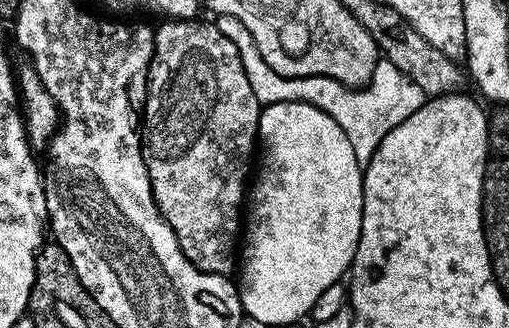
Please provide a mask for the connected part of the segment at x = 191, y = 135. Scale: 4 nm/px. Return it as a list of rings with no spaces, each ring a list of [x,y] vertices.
[[[195,18],[192,20],[172,20],[163,23],[163,28],[160,27],[154,33],[154,57],[150,63],[150,90],[146,93],[146,114],[144,117],[144,127],[141,129],[142,134],[142,153],[146,159],[146,165],[148,166],[148,174],[150,175],[150,181],[152,182],[152,190],[154,191],[154,197],[158,203],[158,209],[163,218],[168,222],[168,226],[172,226],[172,230],[176,234],[176,238],[180,242],[180,250],[184,250],[184,254],[188,258],[188,262],[192,262],[197,266],[201,272],[207,272],[210,276],[225,276],[231,275],[230,271],[235,271],[236,260],[234,264],[234,251],[239,251],[240,248],[240,233],[243,231],[243,216],[244,216],[244,205],[248,200],[248,181],[252,176],[252,165],[256,160],[256,149],[259,147],[260,141],[258,139],[258,131],[260,130],[260,118],[262,117],[262,109],[264,105],[256,98],[256,93],[252,90],[252,85],[248,83],[248,74],[244,71],[244,62],[240,62],[240,50],[236,50],[236,46],[233,42],[228,42],[228,38],[224,38],[224,34],[220,34],[217,23],[210,22],[210,24],[201,24],[201,19]]]

